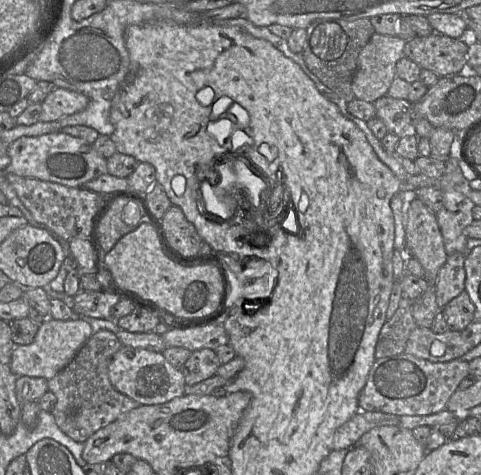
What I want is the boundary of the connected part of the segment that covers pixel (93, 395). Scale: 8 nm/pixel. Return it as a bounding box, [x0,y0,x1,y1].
[48,330,140,443]

